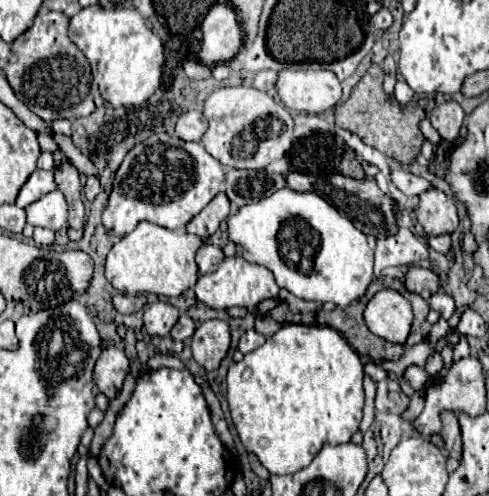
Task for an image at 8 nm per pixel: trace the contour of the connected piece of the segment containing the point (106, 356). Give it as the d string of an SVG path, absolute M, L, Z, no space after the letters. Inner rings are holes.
M106 346L94 366L94 380L102 394L106 394L110 400L120 392L124 376L128 372L128 358L124 350L116 346Z

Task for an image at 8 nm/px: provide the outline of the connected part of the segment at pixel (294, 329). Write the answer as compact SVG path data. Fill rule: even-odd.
M284 324L264 346L248 352L228 370L226 398L242 444L248 452L258 456L270 474L294 474L306 468L320 452L322 444L350 442L352 434L358 430L364 408L362 376L360 356L336 330L330 326Z

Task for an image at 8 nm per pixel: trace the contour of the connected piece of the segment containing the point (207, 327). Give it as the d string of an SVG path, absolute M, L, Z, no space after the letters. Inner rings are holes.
M208 320L192 336L194 360L206 370L218 370L230 348L230 328L226 320Z

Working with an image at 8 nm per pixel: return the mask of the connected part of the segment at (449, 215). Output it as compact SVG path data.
M430 188L420 194L418 222L428 236L452 234L458 228L456 202L440 188Z

